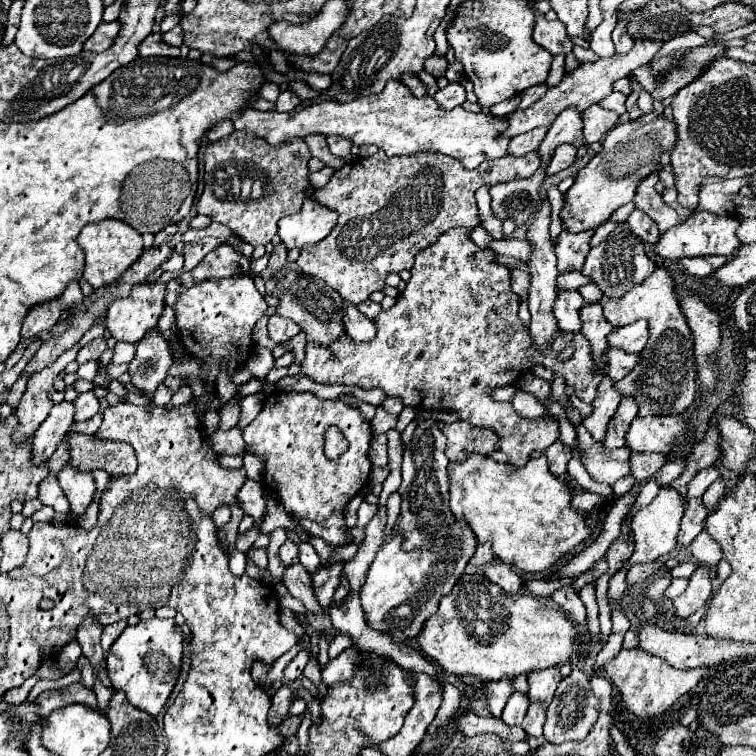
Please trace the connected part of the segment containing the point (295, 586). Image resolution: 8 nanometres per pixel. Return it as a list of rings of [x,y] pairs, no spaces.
[[[300,563],[290,565],[286,569],[286,573],[282,575],[282,583],[286,585],[288,593],[292,597],[300,599],[306,605],[306,609],[310,609],[314,615],[324,613],[324,609],[318,609],[318,605],[314,601],[314,589],[310,589],[310,575],[304,569],[304,565],[300,565]]]

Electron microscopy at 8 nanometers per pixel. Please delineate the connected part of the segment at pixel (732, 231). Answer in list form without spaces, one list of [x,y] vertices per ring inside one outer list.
[[[710,211],[692,213],[680,225],[674,225],[666,233],[662,233],[658,243],[654,245],[654,251],[662,259],[682,259],[682,257],[698,257],[698,255],[726,255],[728,257],[740,247],[740,241],[736,237],[738,225],[740,225],[738,217],[718,217]]]

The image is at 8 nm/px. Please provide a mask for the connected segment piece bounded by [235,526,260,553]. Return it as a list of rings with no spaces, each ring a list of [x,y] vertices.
[[[252,526],[246,533],[238,535],[235,548],[246,553],[253,546],[259,535],[260,531]]]

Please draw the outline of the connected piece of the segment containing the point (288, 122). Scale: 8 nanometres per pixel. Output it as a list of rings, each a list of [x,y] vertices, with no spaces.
[[[390,79],[382,93],[360,97],[348,103],[324,101],[288,113],[242,109],[240,117],[234,119],[236,131],[256,133],[266,141],[272,141],[272,145],[282,145],[282,141],[290,137],[306,137],[310,133],[342,135],[358,147],[372,143],[390,157],[414,155],[420,151],[440,151],[458,159],[466,169],[476,169],[482,161],[508,155],[510,137],[502,137],[506,127],[506,117],[496,117],[492,113],[472,113],[462,105],[446,111],[434,101],[434,97],[416,99],[412,91],[398,79]]]

